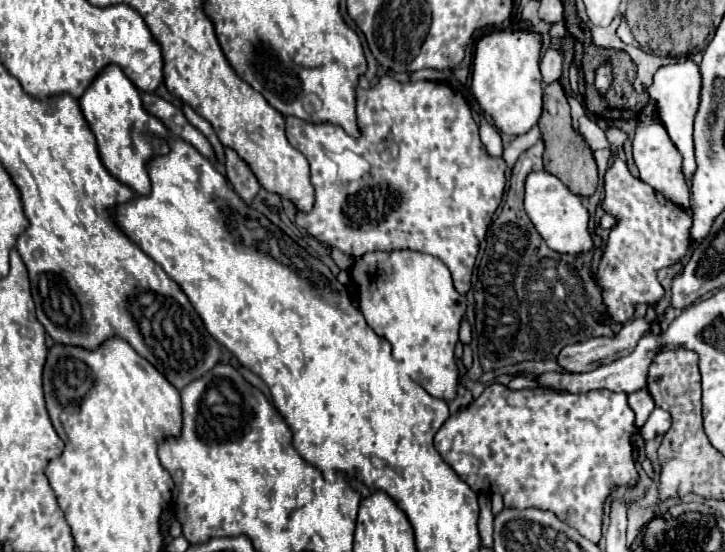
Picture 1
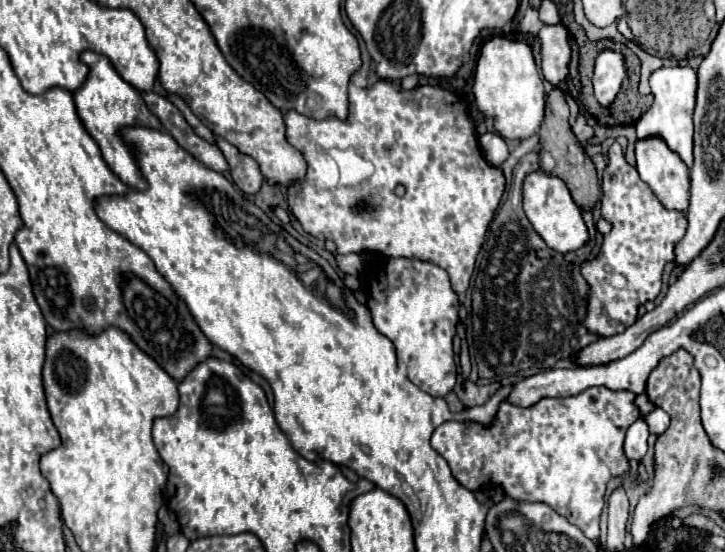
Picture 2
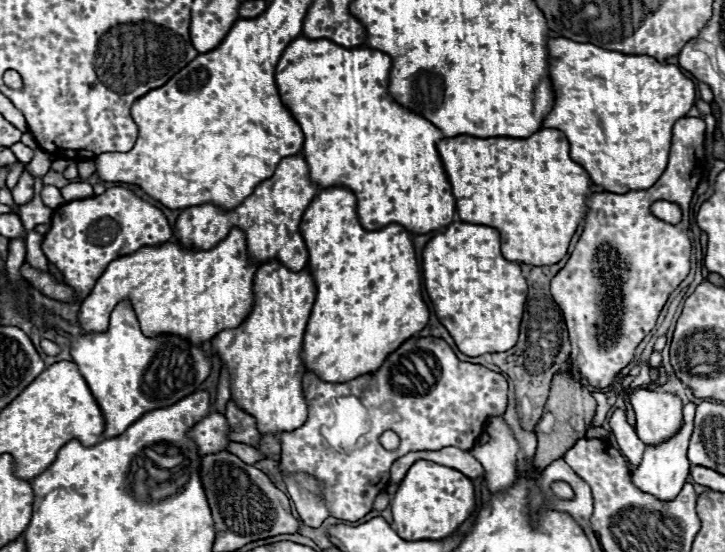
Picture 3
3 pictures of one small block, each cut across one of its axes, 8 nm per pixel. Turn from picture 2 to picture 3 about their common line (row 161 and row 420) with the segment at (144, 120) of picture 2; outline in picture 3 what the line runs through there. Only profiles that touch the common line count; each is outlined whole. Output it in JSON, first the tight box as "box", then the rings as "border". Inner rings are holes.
{"box":[70,302,212,438],"border":[[[128,302],[114,308],[106,332],[82,334],[70,340],[72,358],[78,364],[80,374],[86,378],[106,420],[102,438],[114,438],[146,412],[168,408],[194,394],[210,374],[212,366],[210,356],[200,346],[190,346],[184,338],[170,334],[146,338]]]}

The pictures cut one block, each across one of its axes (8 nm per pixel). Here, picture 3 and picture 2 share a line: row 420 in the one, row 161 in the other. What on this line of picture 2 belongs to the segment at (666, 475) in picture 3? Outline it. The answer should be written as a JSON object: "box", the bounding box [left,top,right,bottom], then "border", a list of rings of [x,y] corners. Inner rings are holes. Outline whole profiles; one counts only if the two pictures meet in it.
{"box":[636,66,696,169],"border":[[[674,66],[660,68],[650,76],[651,93],[654,94],[652,108],[636,122],[638,140],[646,138],[662,138],[666,146],[676,152],[689,169],[694,163],[693,157],[693,112],[694,96],[696,96],[696,72],[690,66]]]}

